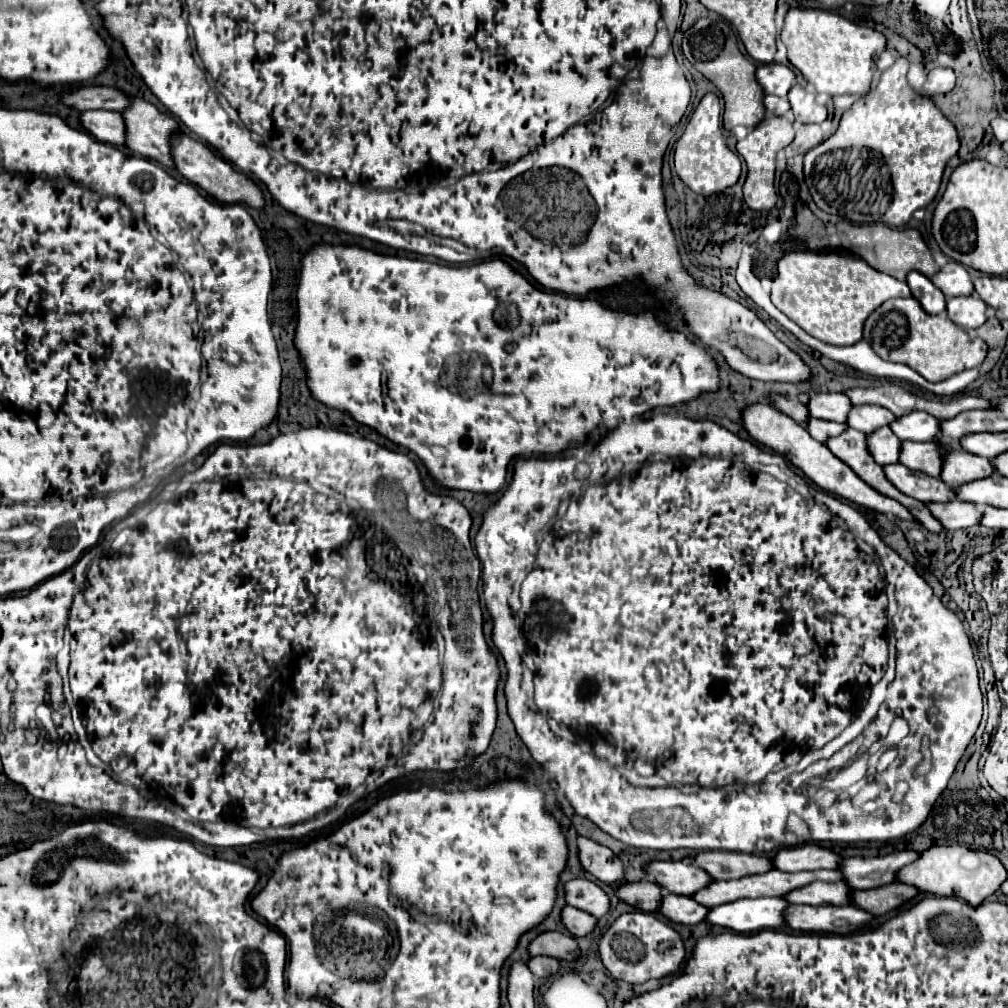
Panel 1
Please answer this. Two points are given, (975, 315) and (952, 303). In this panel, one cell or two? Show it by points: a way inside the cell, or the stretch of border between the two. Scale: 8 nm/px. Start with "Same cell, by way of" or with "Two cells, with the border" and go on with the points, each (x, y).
Same cell, by way of (976, 314), (964, 302)

